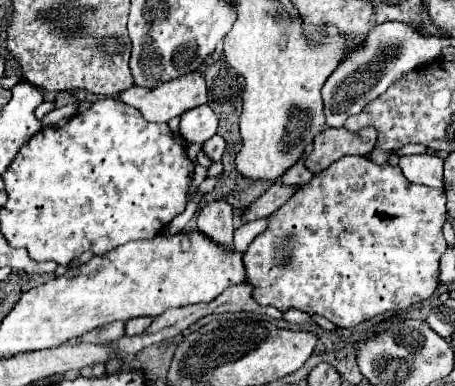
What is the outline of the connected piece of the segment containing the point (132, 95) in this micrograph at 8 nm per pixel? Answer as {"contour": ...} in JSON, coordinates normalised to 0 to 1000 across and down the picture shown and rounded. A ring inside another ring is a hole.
{"contour":[[[426,187],[426,192],[409,192],[409,197],[396,197],[396,202],[382,202],[365,218],[343,218],[338,228],[308,228],[308,223],[290,223],[281,233],[268,238],[264,259],[281,275],[295,275],[312,290],[312,301],[330,316],[369,316],[374,306],[382,301],[396,301],[400,290],[418,285],[418,280],[431,280],[431,275],[444,275],[453,269],[457,259],[457,228],[453,228],[453,212],[444,202],[444,192]]]}

